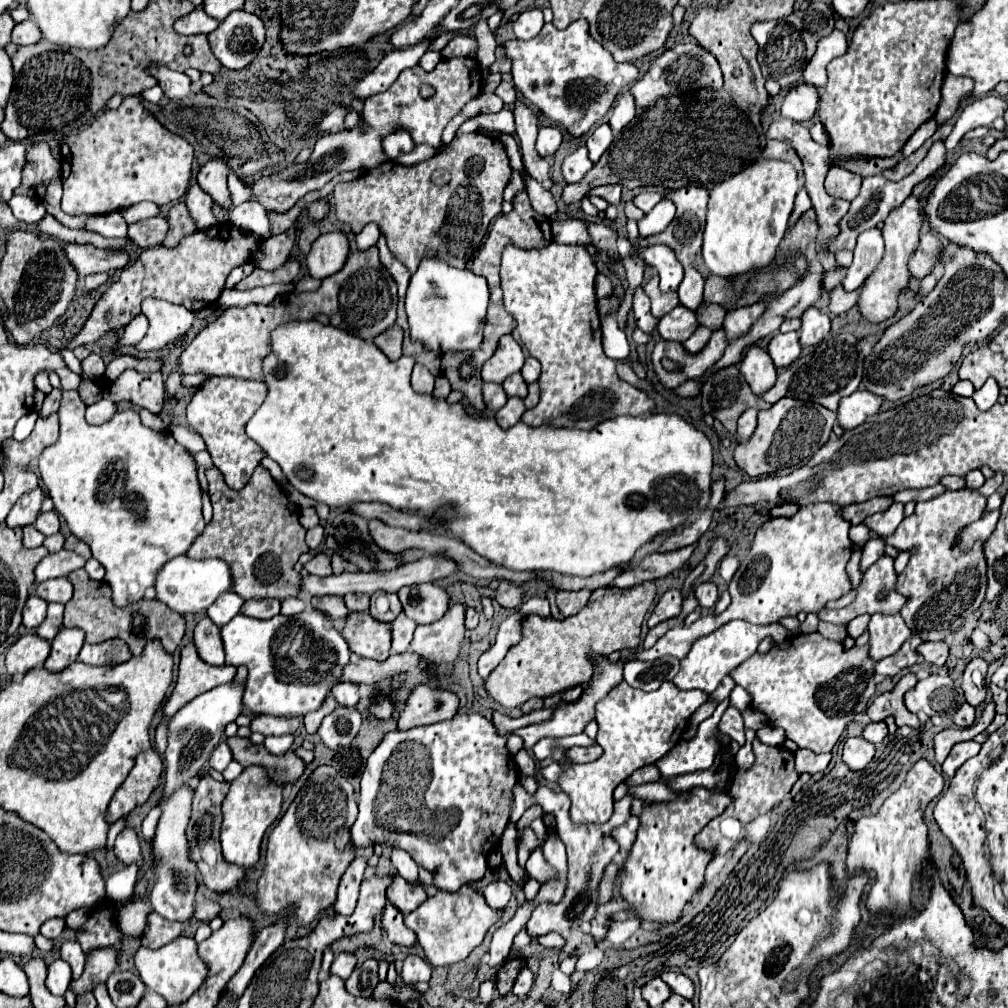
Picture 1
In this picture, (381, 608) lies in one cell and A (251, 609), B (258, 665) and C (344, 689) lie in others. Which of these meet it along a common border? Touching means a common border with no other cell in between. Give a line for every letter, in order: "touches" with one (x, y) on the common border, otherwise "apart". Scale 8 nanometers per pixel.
A: apart
B: apart
C: apart

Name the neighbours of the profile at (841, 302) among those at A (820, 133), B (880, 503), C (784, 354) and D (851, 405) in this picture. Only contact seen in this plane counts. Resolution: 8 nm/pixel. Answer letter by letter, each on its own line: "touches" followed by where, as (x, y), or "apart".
A: apart
B: apart
C: apart
D: apart

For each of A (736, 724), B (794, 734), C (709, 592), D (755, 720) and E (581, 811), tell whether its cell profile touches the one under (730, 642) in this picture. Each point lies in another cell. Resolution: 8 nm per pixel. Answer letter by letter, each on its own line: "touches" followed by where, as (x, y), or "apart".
A: apart
B: touches (742, 663)
C: apart
D: apart
E: touches (688, 690)

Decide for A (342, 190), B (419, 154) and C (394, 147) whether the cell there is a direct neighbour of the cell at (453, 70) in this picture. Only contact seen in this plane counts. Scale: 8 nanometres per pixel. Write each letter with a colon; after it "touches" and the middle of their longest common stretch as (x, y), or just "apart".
A: touches (377, 167)
B: touches (427, 146)
C: touches (392, 133)

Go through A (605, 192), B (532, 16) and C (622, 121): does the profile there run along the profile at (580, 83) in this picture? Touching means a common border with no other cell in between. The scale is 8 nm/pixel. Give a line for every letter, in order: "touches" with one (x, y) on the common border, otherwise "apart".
A: apart
B: touches (532, 37)
C: touches (617, 96)

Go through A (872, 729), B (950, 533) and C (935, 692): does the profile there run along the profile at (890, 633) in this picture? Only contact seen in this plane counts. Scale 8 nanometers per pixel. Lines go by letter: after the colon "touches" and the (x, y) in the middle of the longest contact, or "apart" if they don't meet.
A: apart
B: touches (906, 623)
C: apart

